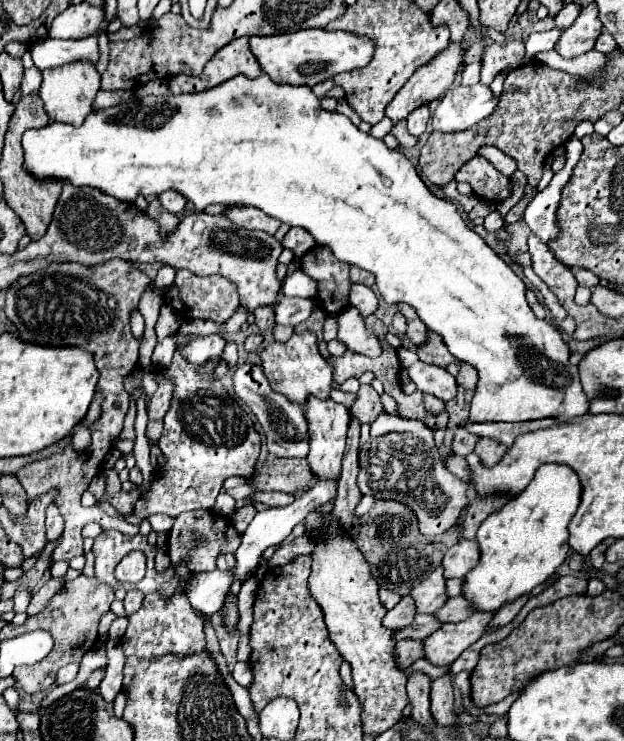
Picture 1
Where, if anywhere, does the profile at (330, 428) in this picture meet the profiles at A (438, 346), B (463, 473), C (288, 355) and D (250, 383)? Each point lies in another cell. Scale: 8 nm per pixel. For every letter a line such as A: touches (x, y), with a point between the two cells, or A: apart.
A: apart
B: apart
C: touches (315, 397)
D: touches (307, 429)

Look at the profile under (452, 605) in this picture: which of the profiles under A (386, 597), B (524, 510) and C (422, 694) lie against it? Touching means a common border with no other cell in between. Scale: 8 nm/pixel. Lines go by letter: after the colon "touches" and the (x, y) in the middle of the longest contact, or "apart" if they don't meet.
A: apart
B: touches (471, 601)
C: apart

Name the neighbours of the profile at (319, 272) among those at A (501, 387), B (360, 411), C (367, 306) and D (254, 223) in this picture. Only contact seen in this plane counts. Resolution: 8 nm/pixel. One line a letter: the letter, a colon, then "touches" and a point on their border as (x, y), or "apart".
A: touches (333, 254)
B: apart
C: touches (348, 293)
D: apart

